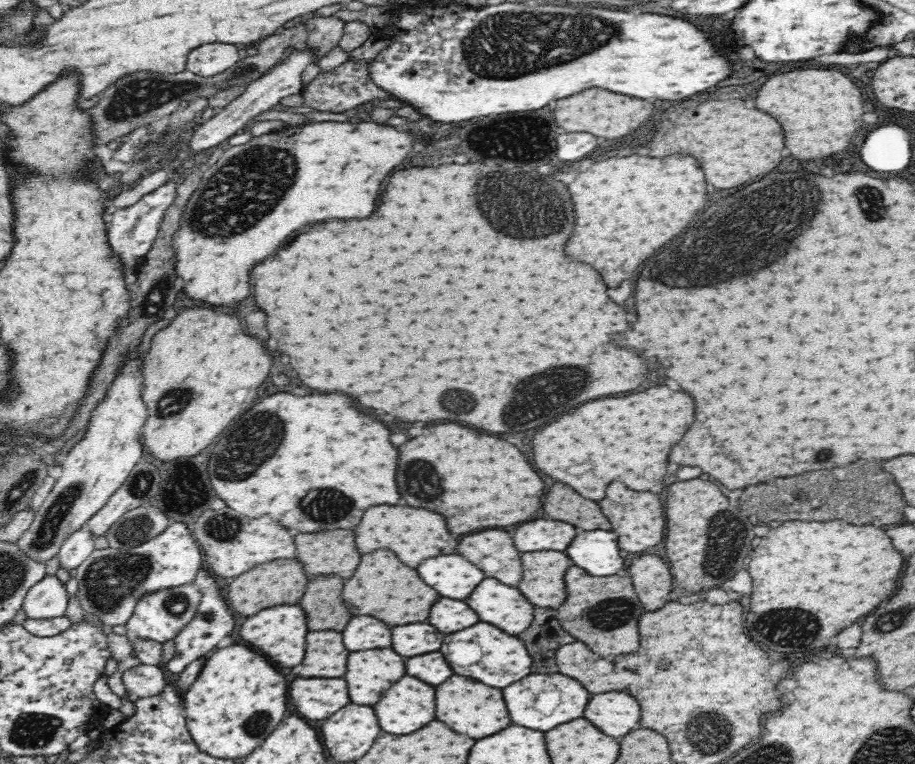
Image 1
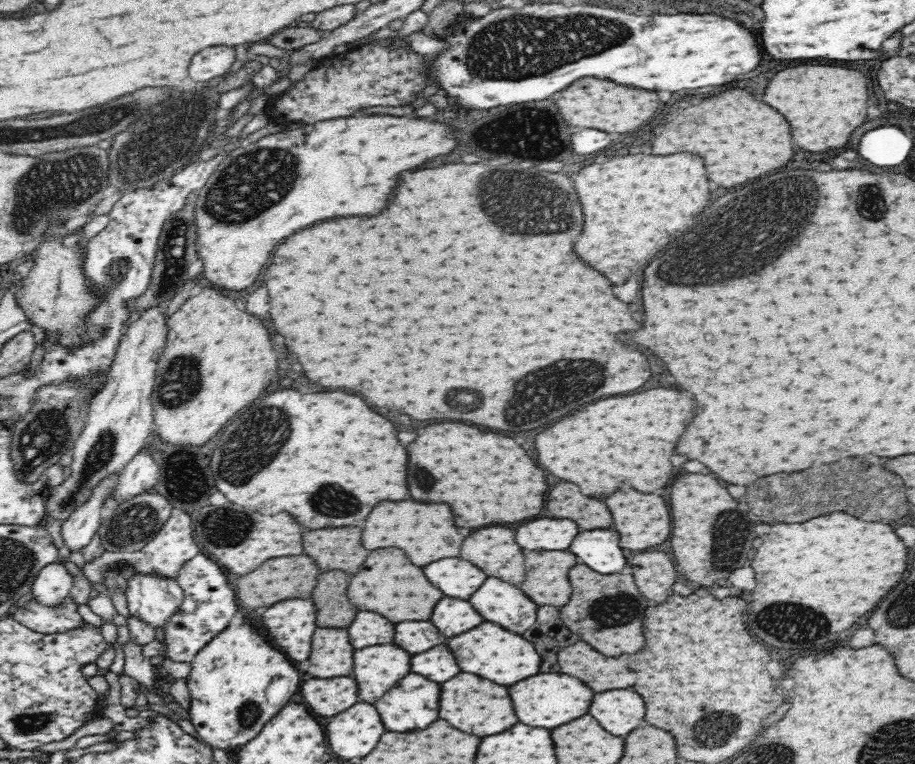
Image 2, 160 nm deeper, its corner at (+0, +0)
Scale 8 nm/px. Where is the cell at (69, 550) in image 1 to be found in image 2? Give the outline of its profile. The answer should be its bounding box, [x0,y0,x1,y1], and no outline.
[61,472,119,551]

